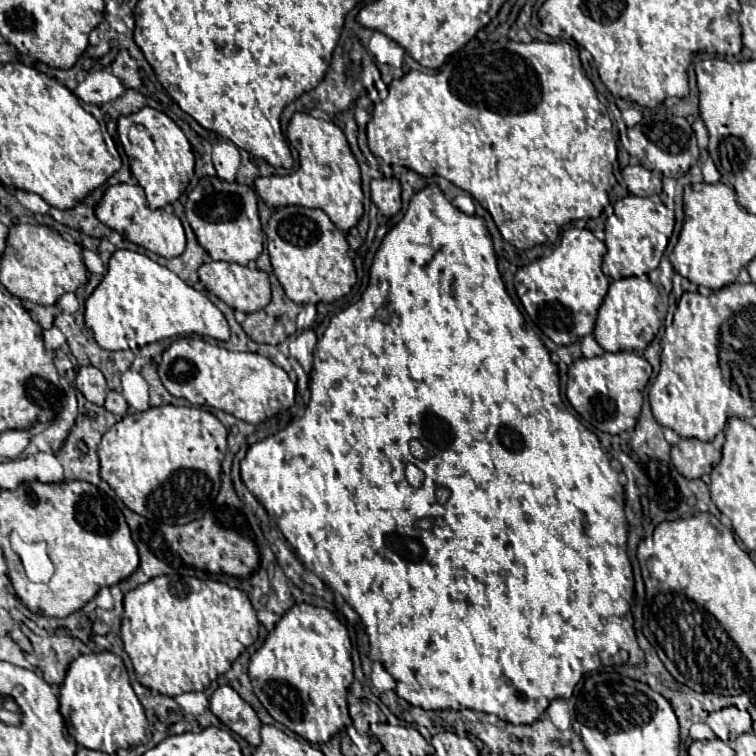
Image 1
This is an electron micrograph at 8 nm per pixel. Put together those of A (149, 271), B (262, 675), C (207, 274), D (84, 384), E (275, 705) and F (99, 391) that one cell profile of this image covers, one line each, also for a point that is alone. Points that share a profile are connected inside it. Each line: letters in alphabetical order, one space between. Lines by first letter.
A
B E
C
D F

